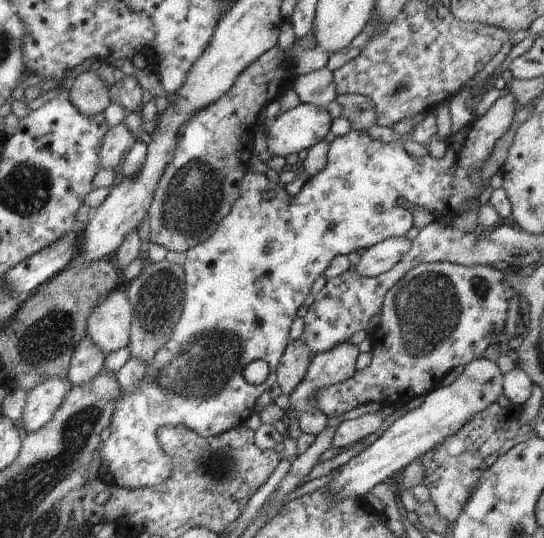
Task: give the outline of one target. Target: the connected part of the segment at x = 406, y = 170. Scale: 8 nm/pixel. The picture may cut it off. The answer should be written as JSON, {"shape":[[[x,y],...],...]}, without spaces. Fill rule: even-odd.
{"shape":[[[509,93],[506,94],[506,96],[498,98],[484,116],[477,116],[475,120],[467,124],[462,130],[456,134],[449,135],[447,139],[448,148],[446,156],[440,158],[440,160],[432,158],[430,155],[418,158],[417,156],[408,154],[403,148],[401,140],[385,144],[378,142],[378,140],[372,140],[367,131],[350,131],[342,137],[337,137],[334,142],[329,144],[329,152],[327,154],[328,164],[326,168],[324,168],[322,172],[318,172],[316,176],[308,178],[300,194],[294,196],[294,198],[288,198],[285,192],[285,186],[277,180],[276,176],[252,172],[247,173],[240,186],[240,196],[238,196],[236,202],[231,205],[230,214],[218,224],[218,228],[214,230],[214,234],[212,234],[206,242],[198,242],[194,248],[186,250],[186,259],[184,264],[182,264],[185,274],[185,288],[184,305],[182,314],[180,314],[180,320],[178,320],[178,324],[172,328],[172,334],[170,334],[170,340],[166,342],[166,346],[160,348],[160,350],[154,354],[154,358],[150,360],[150,364],[145,366],[146,371],[144,372],[144,376],[142,376],[142,380],[138,382],[138,386],[132,388],[130,392],[120,390],[120,398],[116,400],[114,412],[112,412],[112,417],[109,418],[111,434],[107,440],[100,442],[98,446],[101,464],[98,469],[97,478],[108,486],[113,485],[125,487],[126,489],[157,486],[158,484],[162,484],[162,482],[166,482],[166,478],[170,478],[170,474],[172,474],[172,462],[170,462],[170,458],[162,452],[157,441],[157,432],[160,428],[185,426],[203,437],[212,437],[228,432],[228,430],[233,430],[240,426],[240,424],[245,424],[253,413],[256,412],[256,402],[258,398],[260,398],[260,395],[264,394],[264,392],[271,391],[276,385],[275,373],[280,363],[280,358],[290,342],[288,334],[292,322],[297,318],[298,308],[304,305],[304,301],[312,292],[314,282],[316,282],[321,275],[326,273],[330,262],[336,258],[336,256],[347,256],[351,252],[360,250],[360,248],[372,248],[372,246],[375,246],[378,242],[383,242],[390,238],[406,237],[409,230],[414,226],[412,215],[414,209],[427,210],[435,218],[445,218],[451,221],[454,220],[460,212],[464,212],[464,210],[468,210],[468,208],[472,208],[472,206],[478,207],[480,195],[484,191],[482,181],[484,165],[486,161],[488,161],[488,158],[490,158],[498,140],[508,132],[514,119],[515,109],[516,103],[512,94]],[[268,190],[274,190],[276,192],[276,196],[272,198],[272,200],[264,200],[264,198],[262,198],[264,192],[268,192]],[[256,360],[266,362],[266,364],[270,366],[270,374],[268,374],[268,378],[266,378],[262,384],[250,386],[250,384],[242,378],[242,372],[244,372],[244,368],[246,368],[250,362]]]}

